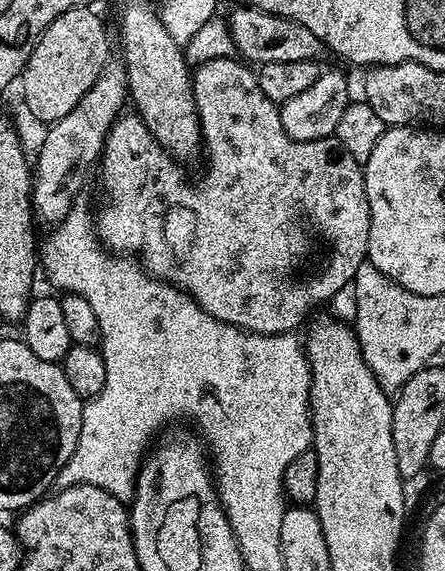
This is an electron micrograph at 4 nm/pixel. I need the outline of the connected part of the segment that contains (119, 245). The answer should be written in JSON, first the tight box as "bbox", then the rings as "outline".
{"bbox":[93,56,371,334],"outline":[[[234,56],[218,57],[196,64],[191,86],[203,132],[205,158],[207,157],[207,174],[203,177],[203,185],[194,185],[193,182],[187,181],[186,175],[183,174],[184,166],[156,143],[149,127],[145,127],[142,119],[134,112],[124,112],[111,124],[103,144],[101,160],[97,165],[97,173],[99,169],[99,181],[103,184],[104,193],[103,202],[99,205],[99,213],[97,209],[93,217],[93,228],[104,249],[119,255],[137,255],[143,268],[152,277],[158,277],[161,281],[182,287],[209,315],[230,325],[236,325],[239,329],[246,329],[249,333],[290,334],[303,320],[304,322],[308,320],[307,312],[314,305],[337,296],[346,285],[348,288],[355,280],[357,267],[365,263],[371,216],[369,199],[365,195],[363,165],[357,159],[353,159],[353,155],[349,155],[349,151],[345,151],[343,144],[334,136],[322,137],[316,141],[295,141],[285,131],[285,127],[281,127],[277,119],[259,121],[259,101],[261,102],[263,92],[259,86],[256,70]]]}

